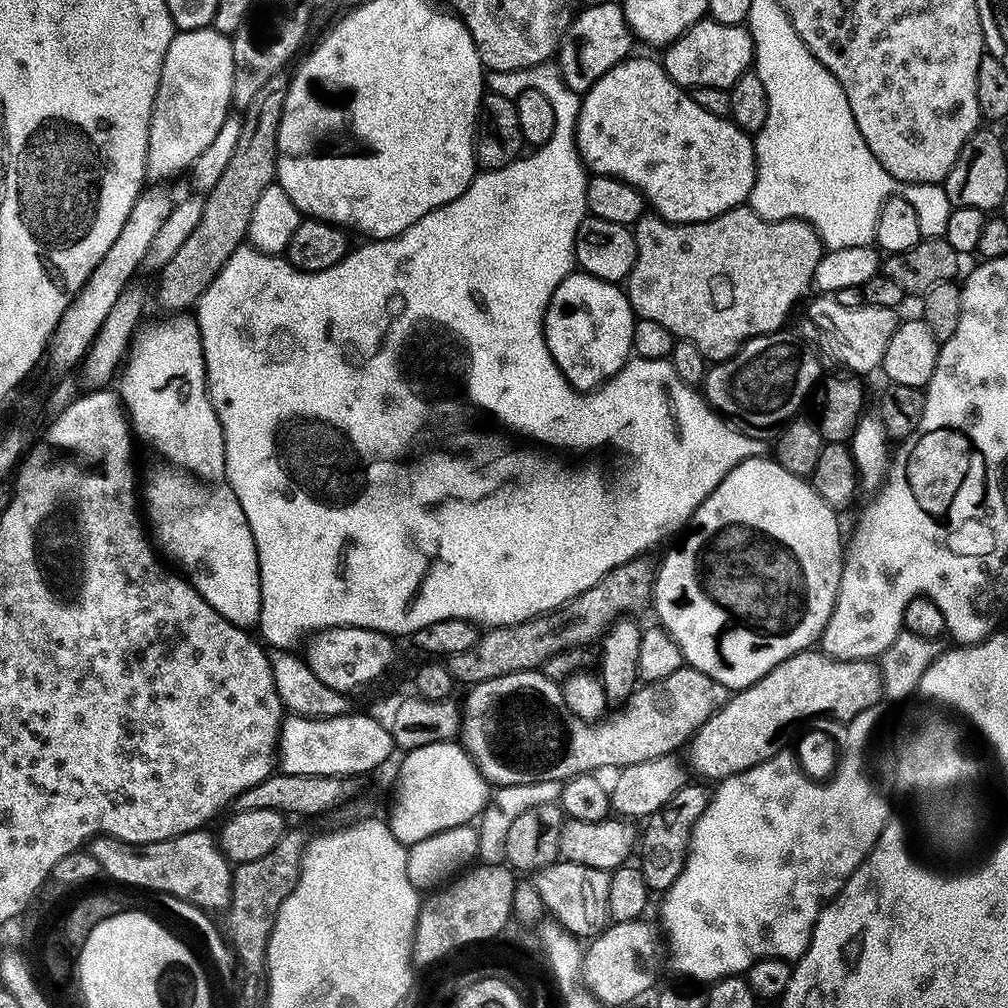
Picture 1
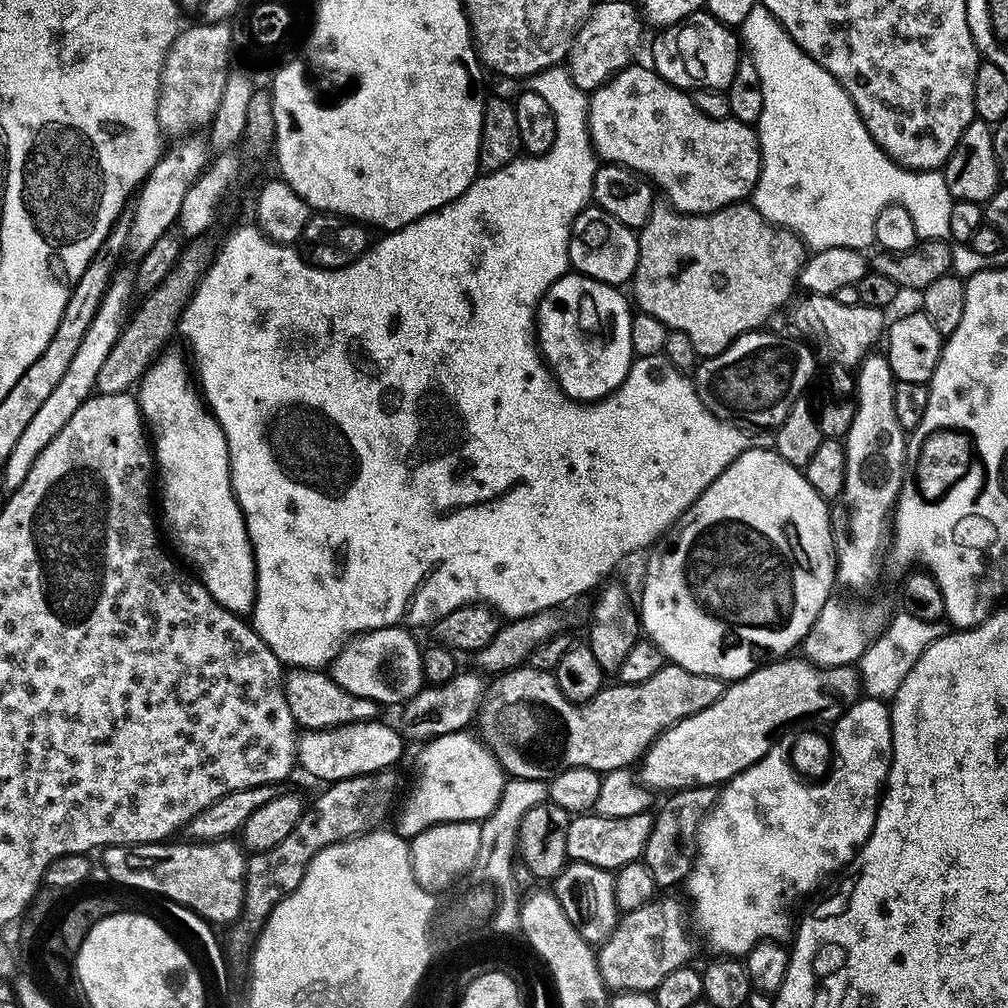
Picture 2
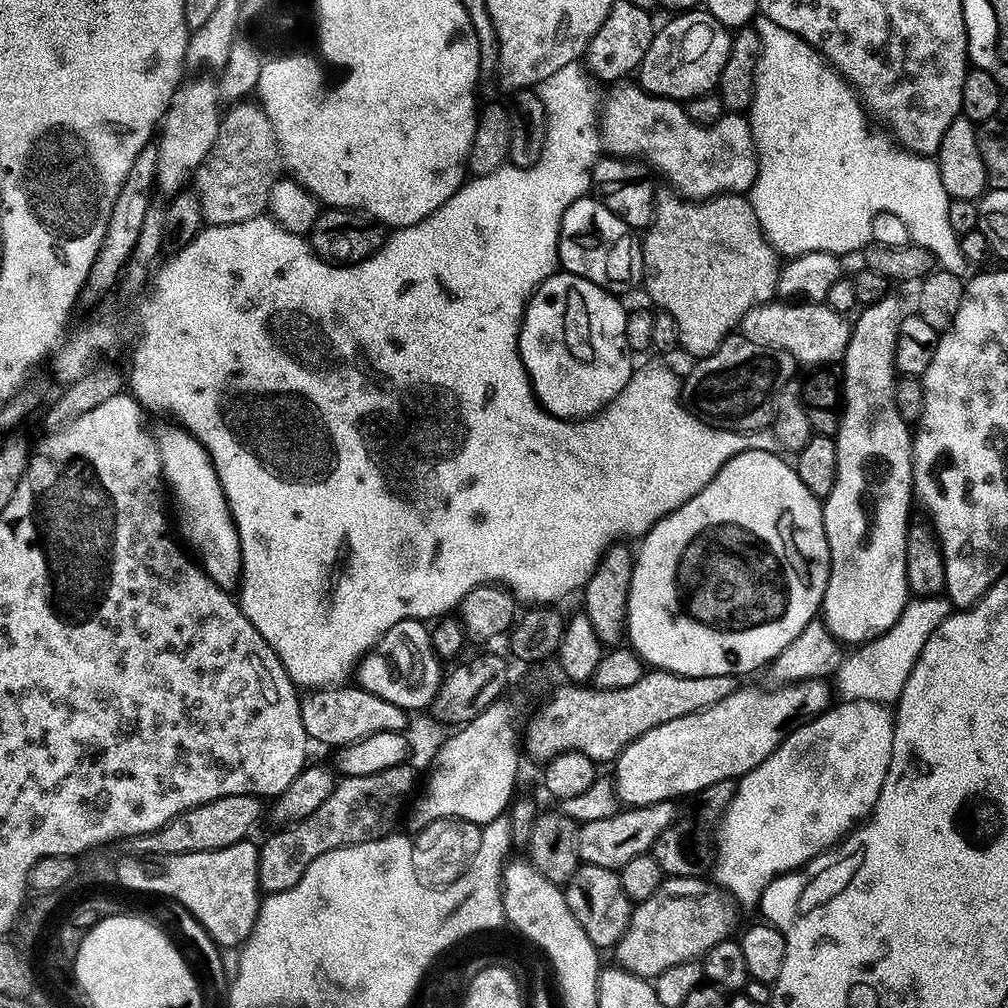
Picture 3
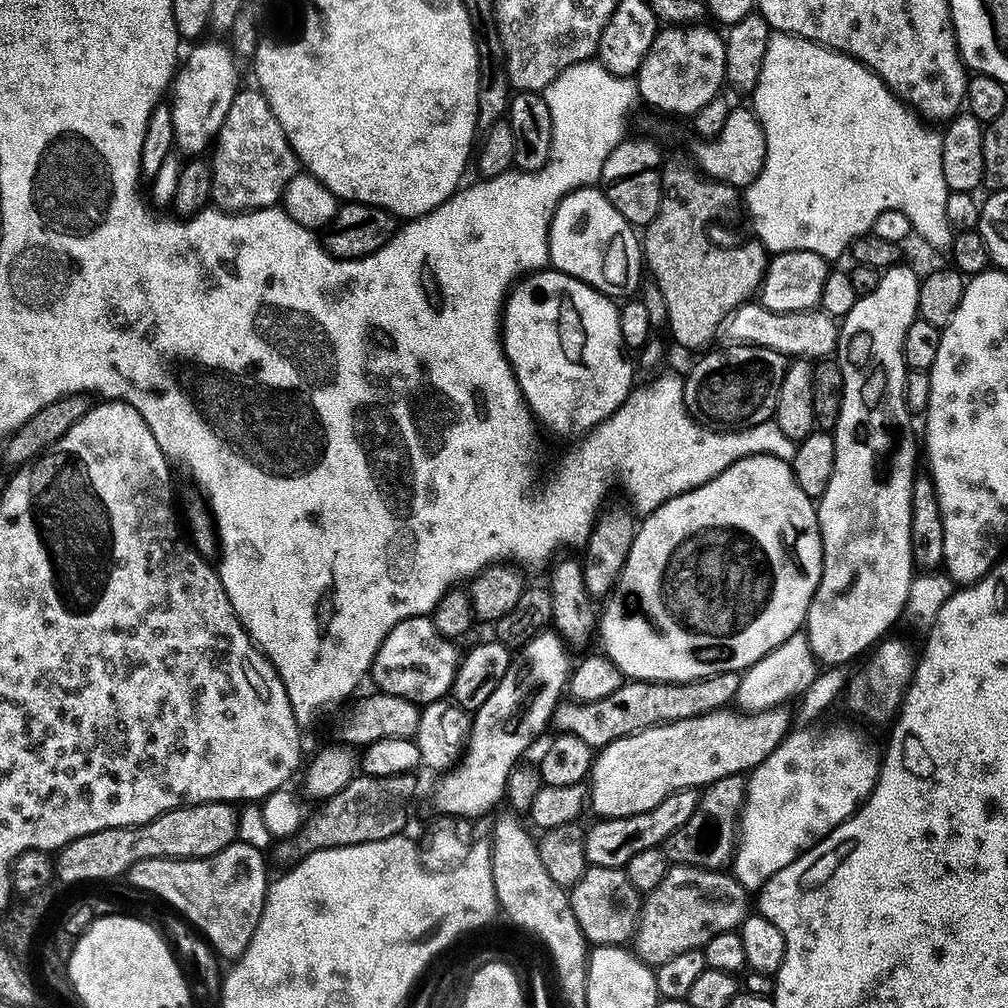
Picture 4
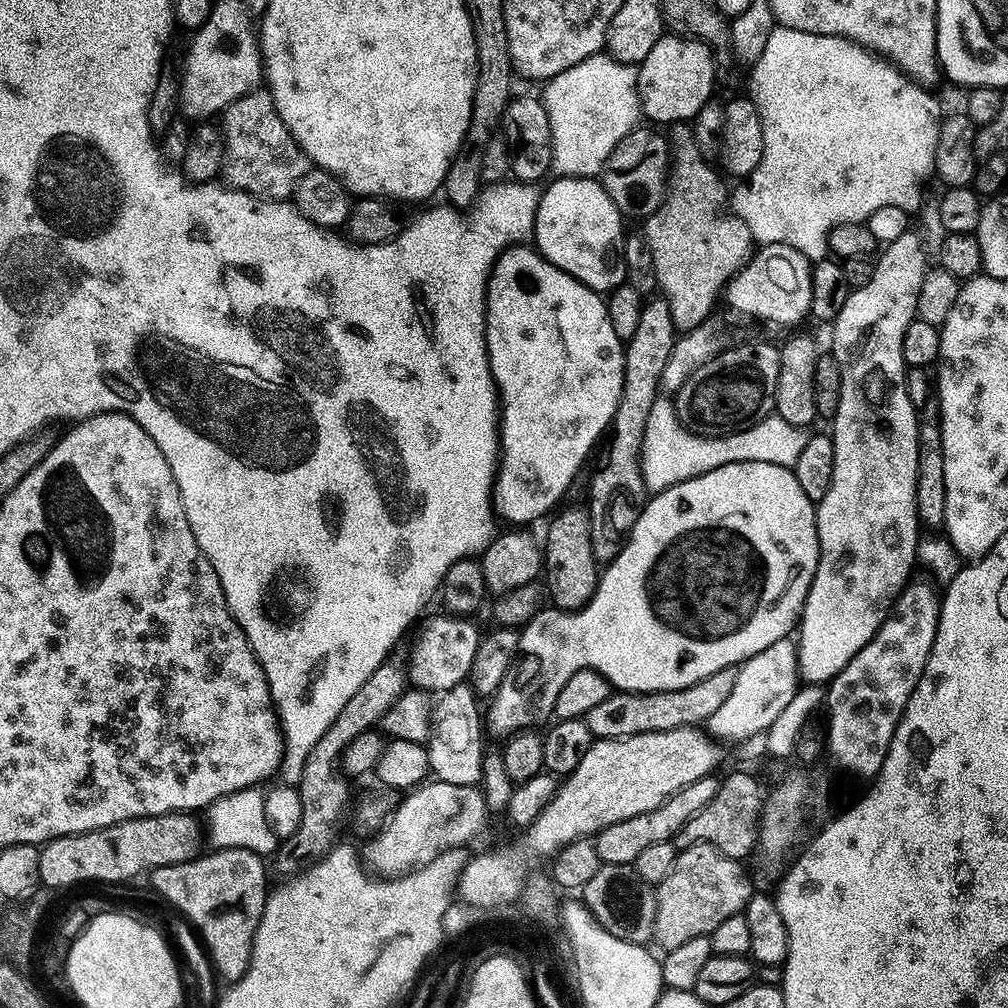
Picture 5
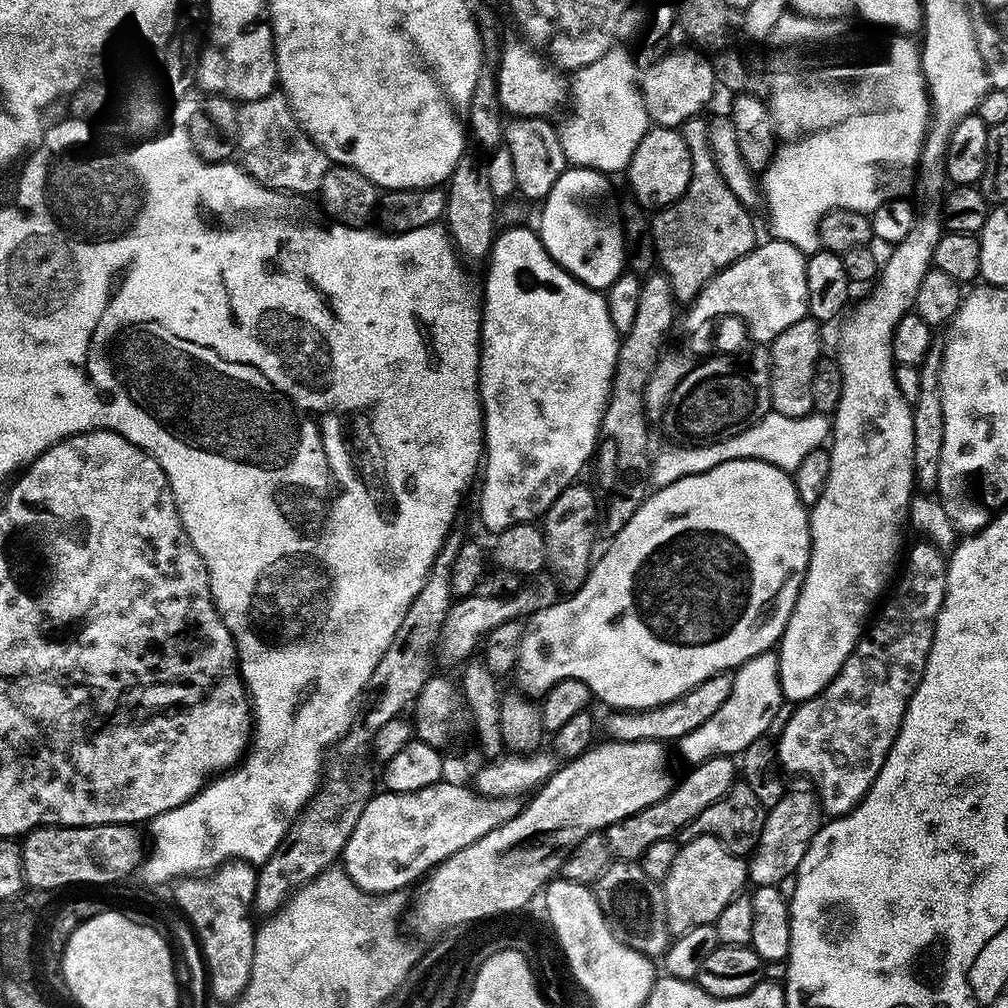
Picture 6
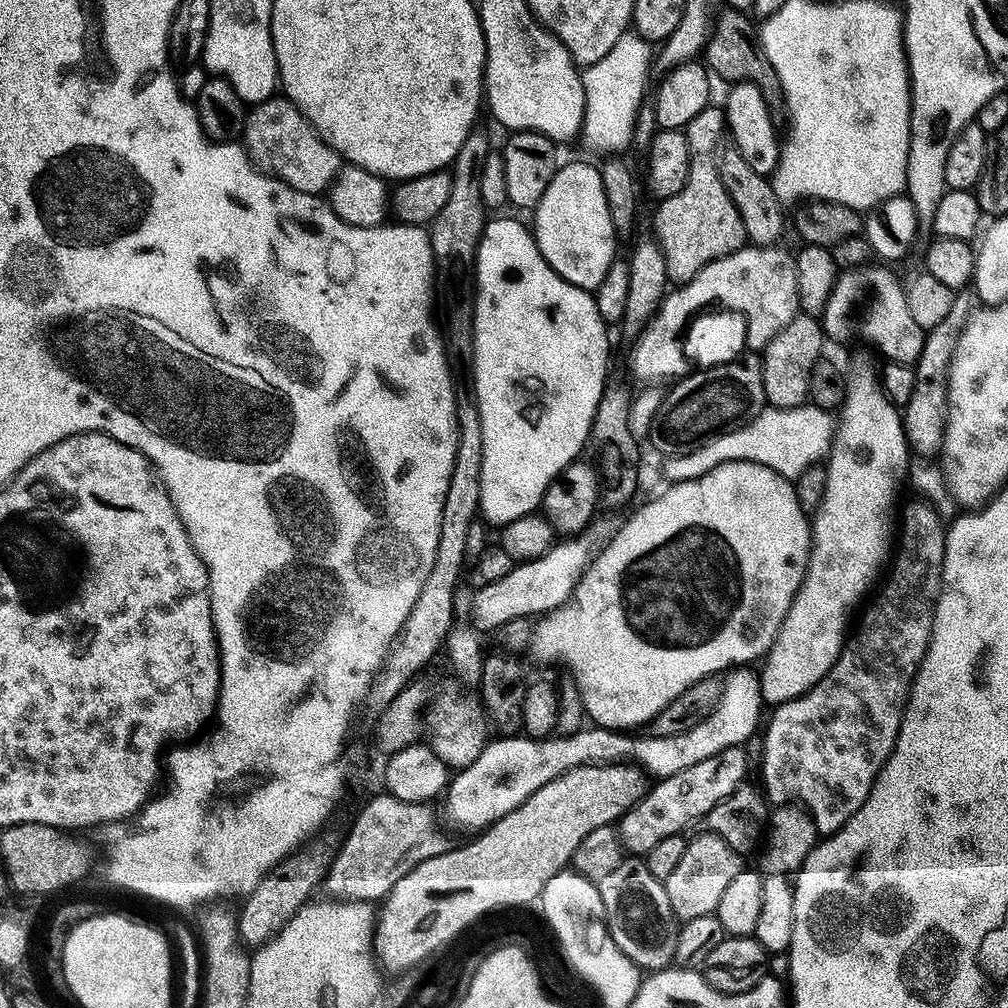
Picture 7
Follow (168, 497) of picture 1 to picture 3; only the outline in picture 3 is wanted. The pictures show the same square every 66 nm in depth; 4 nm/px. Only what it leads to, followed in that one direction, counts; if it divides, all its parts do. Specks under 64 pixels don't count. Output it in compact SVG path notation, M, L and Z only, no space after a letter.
M171 426L159 433L160 461L167 491L176 499L174 520L180 523L179 535L205 574L225 590L237 587L240 579L240 539L228 509L228 499L204 445L186 428Z

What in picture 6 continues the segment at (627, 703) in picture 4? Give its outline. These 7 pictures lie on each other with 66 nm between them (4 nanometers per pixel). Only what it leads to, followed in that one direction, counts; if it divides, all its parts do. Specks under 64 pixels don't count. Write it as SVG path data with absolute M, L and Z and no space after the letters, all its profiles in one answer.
M731 671L719 672L717 676L711 676L697 686L691 688L686 694L674 698L657 708L644 708L641 712L629 712L627 710L612 710L607 714L608 721L602 724L602 728L608 731L609 741L621 740L622 742L646 742L647 740L658 740L661 742L679 742L690 730L698 730L702 722L714 718L718 714L718 709L722 707L722 702L730 698L732 689Z

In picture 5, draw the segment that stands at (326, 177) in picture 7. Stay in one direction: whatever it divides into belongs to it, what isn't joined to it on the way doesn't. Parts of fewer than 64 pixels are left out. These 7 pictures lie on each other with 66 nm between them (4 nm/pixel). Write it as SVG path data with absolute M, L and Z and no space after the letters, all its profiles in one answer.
M267 90L248 92L224 109L223 120L223 179L235 191L248 192L261 200L287 201L309 171L310 161L282 122L272 93Z

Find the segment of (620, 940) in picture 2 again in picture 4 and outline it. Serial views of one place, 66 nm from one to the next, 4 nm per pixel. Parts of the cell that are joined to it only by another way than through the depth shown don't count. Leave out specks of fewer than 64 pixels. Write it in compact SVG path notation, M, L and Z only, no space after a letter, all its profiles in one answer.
M673 864L668 869L666 878L662 878L662 882L658 882L658 886L654 886L652 892L647 893L642 900L642 909L640 912L640 920L636 924L636 935L634 937L634 952L649 966L659 966L669 962L675 955L685 954L687 951L694 951L696 949L703 949L706 942L710 942L710 938L714 938L723 932L734 932L739 929L739 926L745 918L750 914L748 908L748 896L750 896L749 889L743 888L738 883L736 877L724 870L717 870L714 868L695 868L692 864Z

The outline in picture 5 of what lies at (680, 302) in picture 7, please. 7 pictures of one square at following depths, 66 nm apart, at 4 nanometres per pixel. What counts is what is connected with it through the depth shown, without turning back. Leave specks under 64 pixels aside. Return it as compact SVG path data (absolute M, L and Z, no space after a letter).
M785 244L763 245L748 261L743 271L738 273L728 283L726 300L736 312L749 316L752 320L765 320L768 324L796 324L803 316L810 313L810 296L812 294L812 270L813 261L807 260L802 253Z

